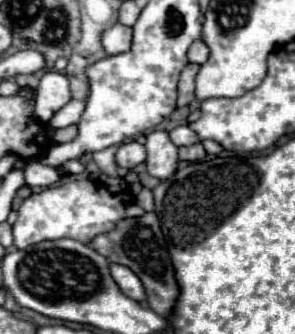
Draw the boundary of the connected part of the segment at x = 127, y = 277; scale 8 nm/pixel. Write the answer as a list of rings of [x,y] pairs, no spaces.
[[[111,264],[111,276],[119,284],[123,294],[127,294],[129,298],[133,298],[137,302],[145,300],[145,288],[133,270],[129,270],[127,266],[121,266],[121,264]]]

